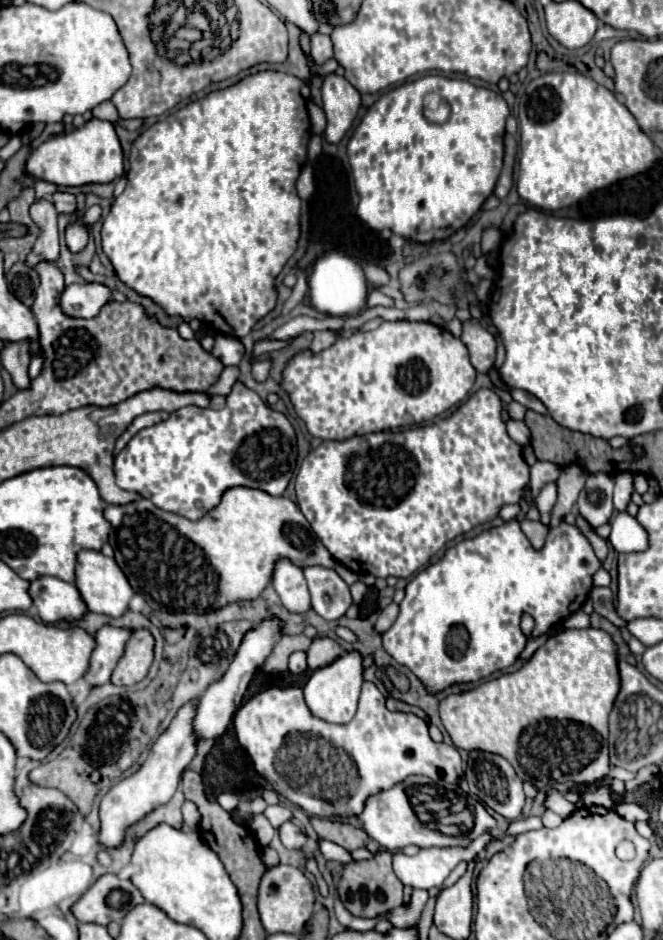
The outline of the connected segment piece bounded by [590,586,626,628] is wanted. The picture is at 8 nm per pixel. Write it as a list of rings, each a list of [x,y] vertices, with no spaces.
[[[594,586],[592,592],[590,592],[590,598],[592,598],[594,610],[596,610],[598,614],[606,616],[606,618],[608,618],[614,626],[618,626],[618,628],[624,628],[624,626],[626,626],[626,622],[624,622],[624,620],[616,614],[616,610],[614,610],[610,588],[598,588],[598,586]]]

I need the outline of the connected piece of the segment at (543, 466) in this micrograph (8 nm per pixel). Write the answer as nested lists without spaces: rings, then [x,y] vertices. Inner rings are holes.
[[[536,462],[532,468],[530,468],[530,488],[532,488],[533,499],[530,505],[534,505],[534,498],[538,494],[538,490],[546,484],[546,482],[556,482],[558,476],[560,476],[560,466],[554,464],[554,462]]]

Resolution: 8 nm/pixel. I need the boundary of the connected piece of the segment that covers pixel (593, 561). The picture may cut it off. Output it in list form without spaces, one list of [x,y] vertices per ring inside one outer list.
[[[518,520],[504,522],[502,526],[484,530],[484,536],[478,534],[476,538],[462,540],[462,542],[450,546],[450,548],[442,554],[442,558],[440,558],[438,562],[434,562],[434,564],[430,564],[428,568],[420,570],[420,572],[408,582],[408,586],[406,586],[406,596],[404,596],[404,600],[400,602],[400,614],[398,614],[396,622],[390,626],[390,630],[386,630],[386,632],[382,634],[384,648],[386,648],[386,652],[388,652],[398,664],[410,668],[410,670],[424,682],[424,686],[426,686],[430,692],[440,692],[442,688],[446,688],[446,686],[450,686],[450,684],[454,684],[454,682],[476,682],[476,680],[480,680],[480,678],[484,678],[484,676],[488,676],[488,674],[492,674],[492,672],[496,672],[496,670],[502,670],[502,668],[512,666],[512,664],[518,660],[522,648],[526,646],[526,634],[524,634],[522,628],[520,628],[520,620],[522,620],[524,614],[530,614],[530,616],[534,618],[534,622],[536,622],[536,624],[534,624],[534,630],[532,630],[532,636],[542,636],[548,628],[552,628],[554,624],[560,624],[566,616],[570,616],[570,614],[574,614],[576,610],[580,610],[582,604],[584,604],[586,598],[588,598],[590,588],[592,588],[592,576],[594,576],[594,572],[596,572],[600,566],[602,566],[602,564],[600,564],[600,560],[596,558],[596,554],[594,554],[590,542],[588,542],[586,536],[584,536],[576,526],[572,526],[572,524],[560,522],[556,528],[552,528],[552,530],[548,532],[548,538],[546,538],[544,548],[542,548],[542,550],[534,550],[534,548],[530,546],[528,538],[522,534]]]

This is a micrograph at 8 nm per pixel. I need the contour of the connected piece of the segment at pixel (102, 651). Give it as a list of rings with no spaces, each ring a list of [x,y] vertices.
[[[110,624],[102,626],[96,632],[96,650],[92,652],[90,668],[84,676],[92,686],[98,686],[110,680],[112,670],[116,668],[118,660],[124,656],[126,642],[130,640],[132,632],[134,630],[130,628],[118,628]]]

